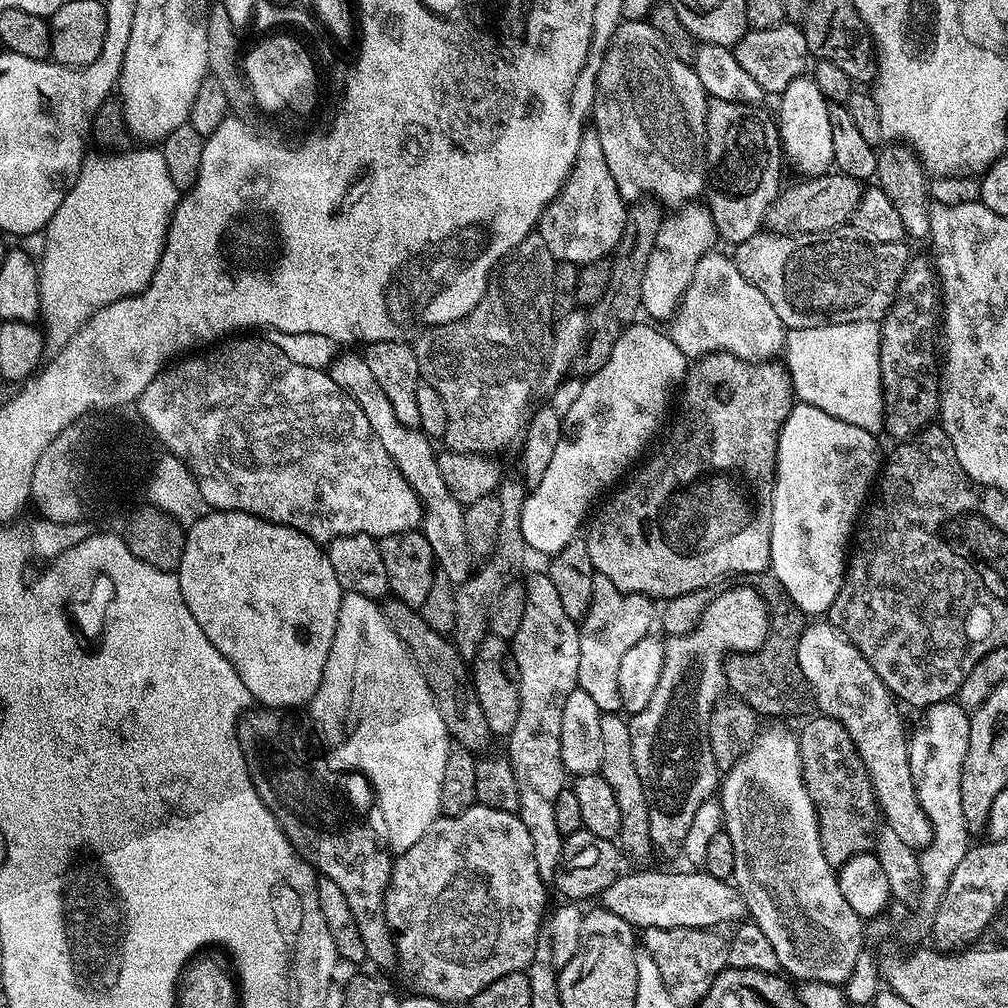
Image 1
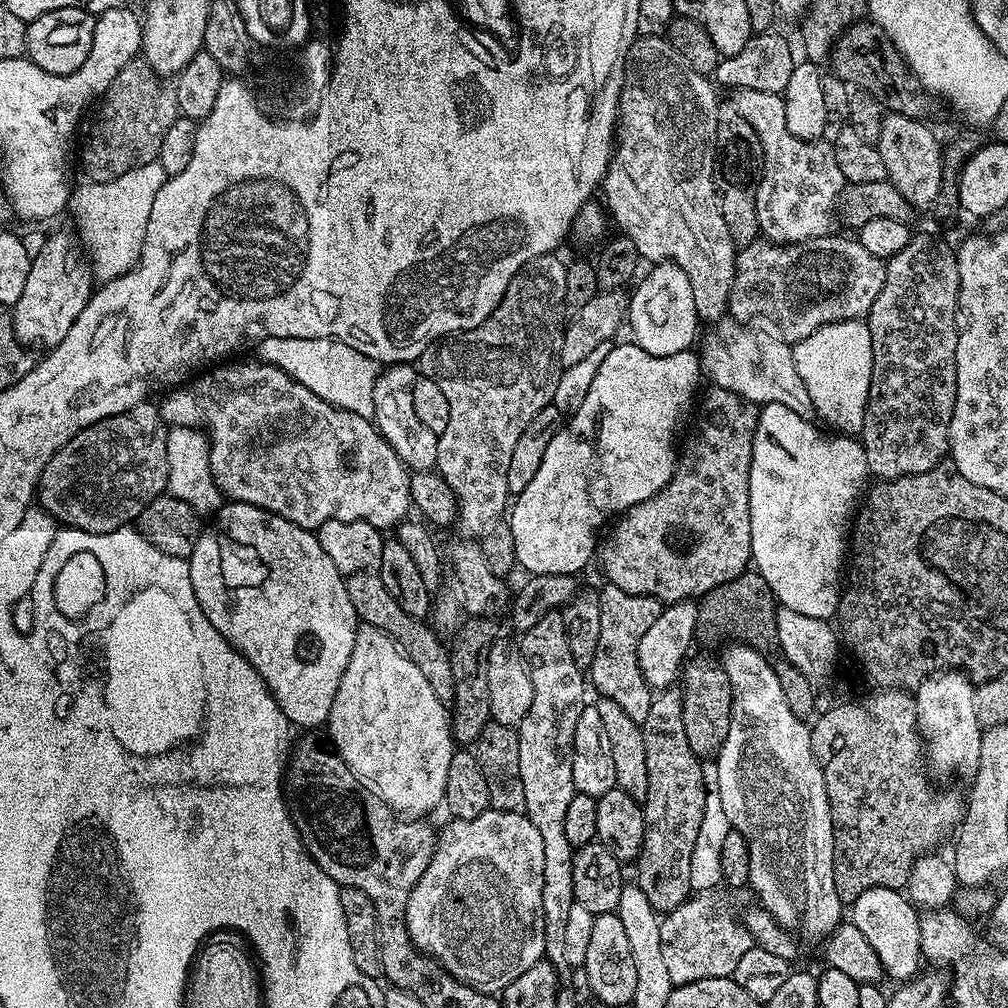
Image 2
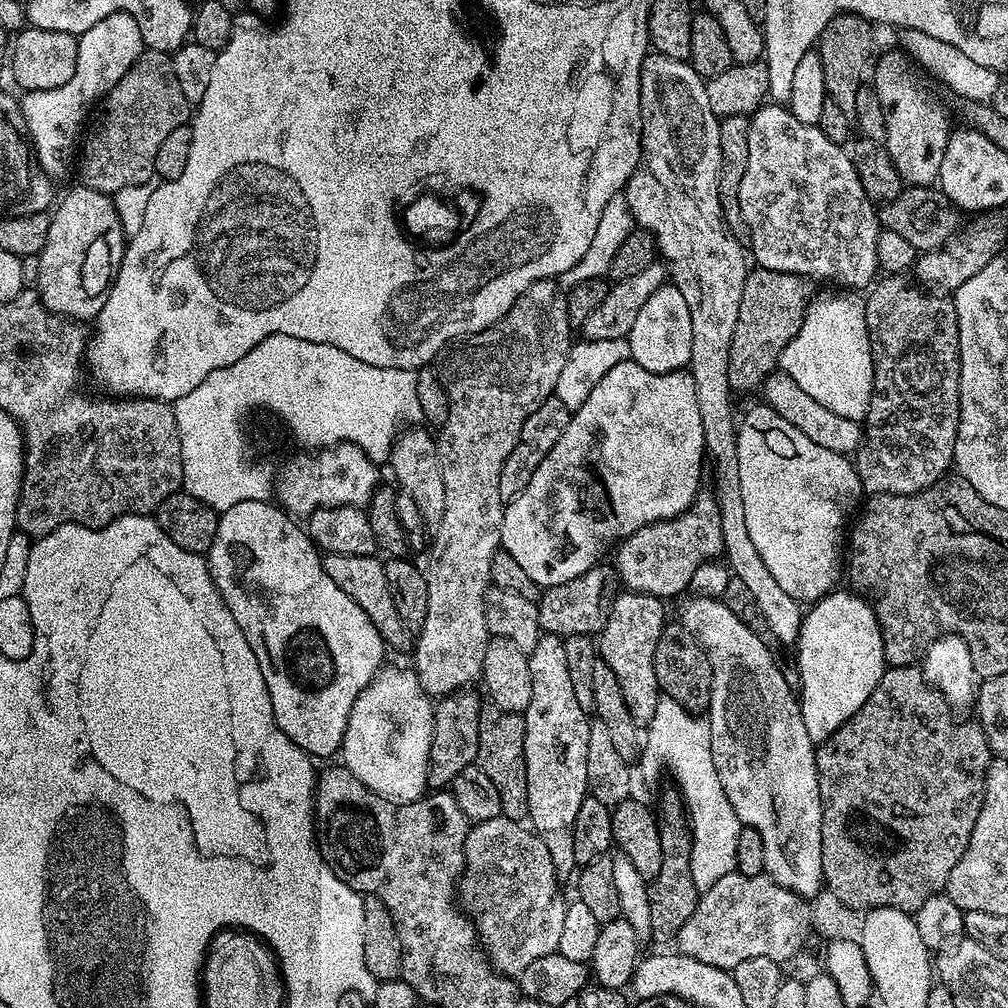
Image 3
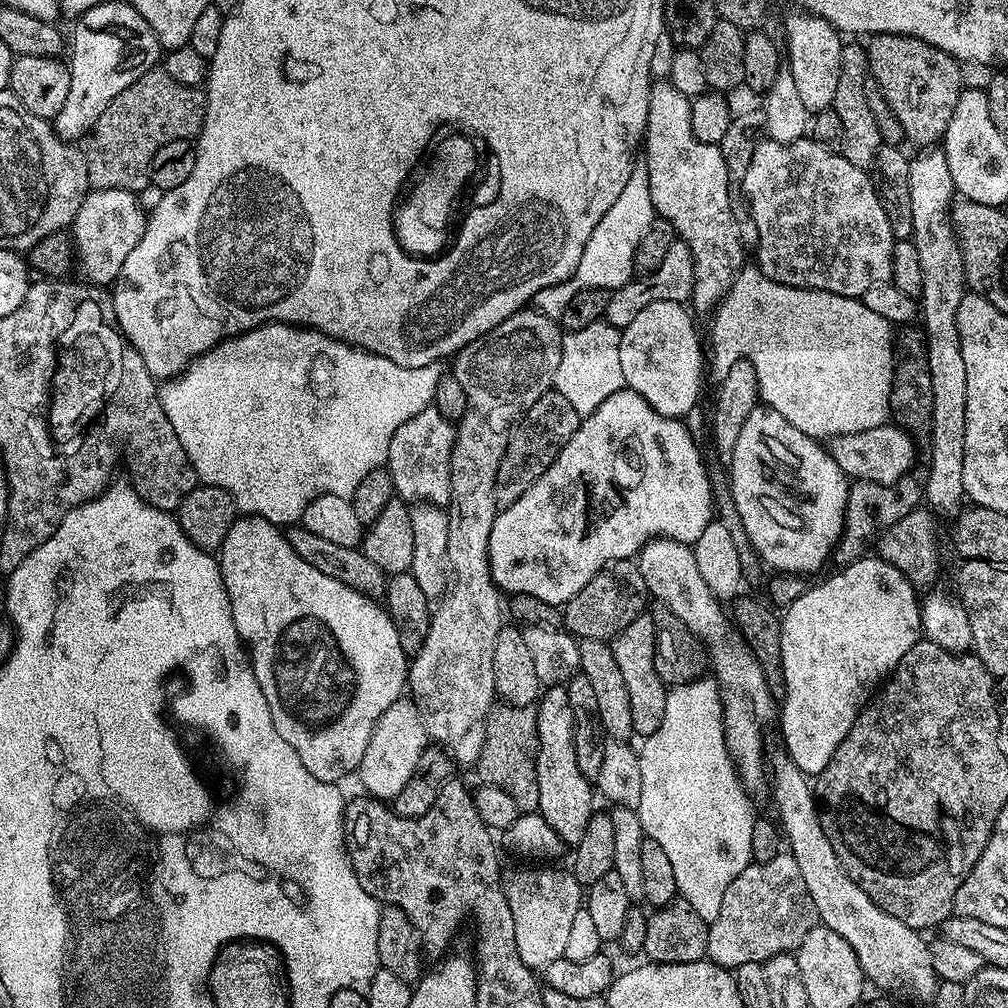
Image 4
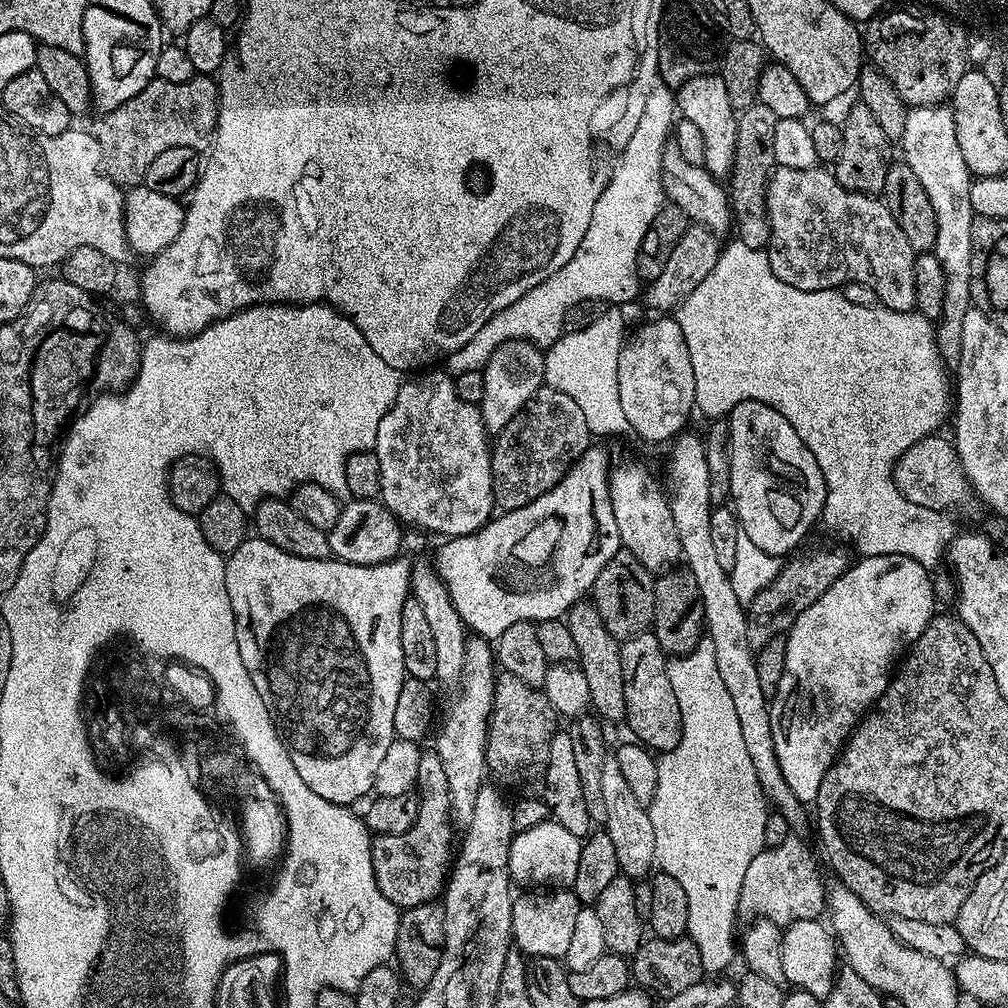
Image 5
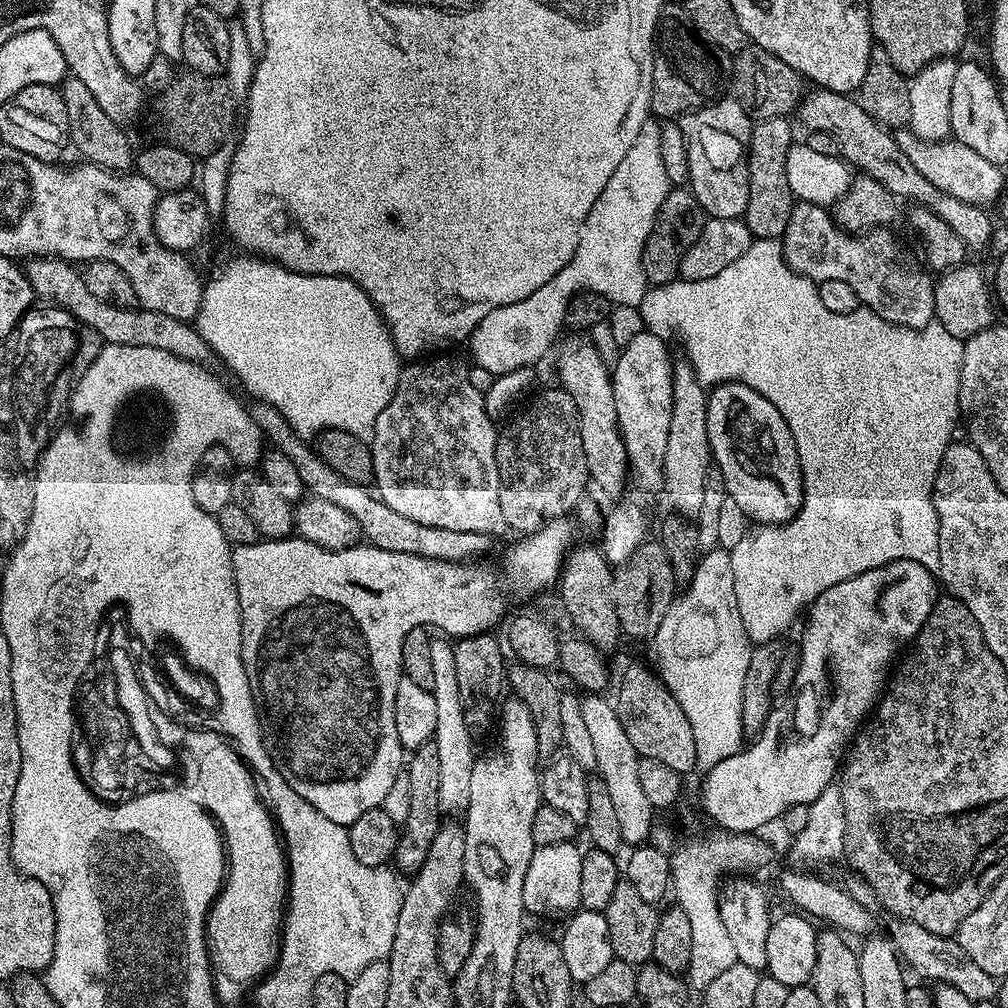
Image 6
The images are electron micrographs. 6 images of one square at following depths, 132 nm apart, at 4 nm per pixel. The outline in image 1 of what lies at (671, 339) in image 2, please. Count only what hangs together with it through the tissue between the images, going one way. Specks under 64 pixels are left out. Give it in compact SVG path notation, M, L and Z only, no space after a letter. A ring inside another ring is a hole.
M703 203L687 204L669 216L672 217L669 220L667 217L660 225L658 238L654 238L654 250L650 250L650 262L646 262L646 274L642 274L640 307L645 317L653 316L648 317L653 321L671 321L694 278L698 262L707 252L713 251L715 244L712 243L718 240L712 215Z

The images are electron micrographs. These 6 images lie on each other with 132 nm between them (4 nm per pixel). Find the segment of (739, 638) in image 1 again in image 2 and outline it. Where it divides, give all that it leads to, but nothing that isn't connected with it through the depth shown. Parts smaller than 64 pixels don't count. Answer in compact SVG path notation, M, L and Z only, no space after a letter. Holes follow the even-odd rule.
M676 690L661 691L653 699L650 714L646 714L646 722L642 726L650 790L642 802L644 848L634 862L634 882L642 894L646 894L650 906L654 906L660 914L673 912L693 895L690 857L694 854L694 842L698 842L708 793L704 789L705 765L700 765L703 764L701 757L695 756L690 750L690 742L686 742L680 697L681 693Z

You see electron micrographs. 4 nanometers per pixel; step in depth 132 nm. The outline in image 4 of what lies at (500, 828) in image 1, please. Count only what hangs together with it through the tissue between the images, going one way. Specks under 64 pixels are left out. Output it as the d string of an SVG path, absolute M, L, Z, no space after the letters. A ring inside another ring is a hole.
M520 868L503 877L504 893L510 906L510 914L514 916L514 942L518 942L518 954L522 954L522 962L533 970L542 970L550 962L564 956L570 925L574 914L582 907L582 885L578 883L571 871L560 868Z

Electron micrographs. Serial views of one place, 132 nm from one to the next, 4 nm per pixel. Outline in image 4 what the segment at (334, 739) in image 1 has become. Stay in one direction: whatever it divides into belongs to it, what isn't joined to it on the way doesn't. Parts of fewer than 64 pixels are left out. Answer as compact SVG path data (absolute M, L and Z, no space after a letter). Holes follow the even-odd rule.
M408 698L394 701L378 718L378 722L370 734L366 752L362 754L358 777L360 776L361 782L364 783L363 791L375 799L390 802L398 794L398 790L402 790L402 786L406 786L406 782L410 782L410 774L414 774L414 766L418 766L418 758L424 753L425 747L424 727L416 705Z

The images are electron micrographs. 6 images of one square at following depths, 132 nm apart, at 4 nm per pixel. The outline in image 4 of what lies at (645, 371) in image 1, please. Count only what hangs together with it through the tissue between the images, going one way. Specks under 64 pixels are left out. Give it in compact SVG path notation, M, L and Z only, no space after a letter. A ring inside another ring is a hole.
M627 386L622 387L619 392L610 394L596 410L585 415L581 419L578 430L574 430L570 442L566 442L566 446L562 446L558 458L554 458L554 462L530 486L530 490L526 490L526 494L522 494L522 498L518 498L518 502L514 502L509 508L501 508L496 513L494 530L490 530L488 561L492 581L501 593L513 596L526 594L547 604L563 606L570 598L574 598L574 594L578 594L578 590L582 590L582 586L586 586L586 582L590 582L590 578L594 578L598 572L604 571L613 561L635 557L651 538L677 540L680 544L689 546L696 544L702 530L706 530L706 526L714 518L714 497L709 469L704 469L700 448L696 445L691 430L684 423L683 419L675 416L658 414L648 405L646 398L642 398Z

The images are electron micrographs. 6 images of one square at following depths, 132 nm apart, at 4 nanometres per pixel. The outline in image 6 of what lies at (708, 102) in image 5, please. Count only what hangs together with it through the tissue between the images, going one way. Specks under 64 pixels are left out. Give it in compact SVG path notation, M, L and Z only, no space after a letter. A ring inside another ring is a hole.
M735 98L713 99L694 112L679 117L678 123L688 151L688 184L694 198L708 218L743 217L750 198L748 147L753 119Z

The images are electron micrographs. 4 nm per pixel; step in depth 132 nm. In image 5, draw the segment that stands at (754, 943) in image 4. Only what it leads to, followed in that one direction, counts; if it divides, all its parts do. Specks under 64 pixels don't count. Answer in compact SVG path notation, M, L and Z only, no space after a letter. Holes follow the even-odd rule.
M797 838L782 842L782 846L765 847L750 862L746 878L742 878L740 909L749 918L769 920L779 926L787 926L799 920L814 920L826 912L826 883L820 877L820 868L812 852Z

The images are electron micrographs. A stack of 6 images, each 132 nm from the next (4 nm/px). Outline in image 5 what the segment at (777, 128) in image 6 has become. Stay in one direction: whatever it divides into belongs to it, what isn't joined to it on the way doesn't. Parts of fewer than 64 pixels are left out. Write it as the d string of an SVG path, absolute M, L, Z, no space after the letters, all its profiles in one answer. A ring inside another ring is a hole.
M759 102L739 113L738 142L734 146L734 162L730 173L730 203L734 221L735 239L741 240L745 248L767 249L772 235L766 210L766 190L773 168L777 167L774 158L774 126L777 118L770 106Z

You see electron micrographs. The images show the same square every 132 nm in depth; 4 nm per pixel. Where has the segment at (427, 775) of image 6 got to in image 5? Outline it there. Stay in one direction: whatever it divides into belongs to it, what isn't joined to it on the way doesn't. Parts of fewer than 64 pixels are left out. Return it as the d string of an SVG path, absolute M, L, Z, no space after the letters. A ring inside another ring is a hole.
M437 767L434 774L436 784L430 785L424 796L419 797L420 809L414 826L406 834L376 836L372 841L372 865L378 890L401 910L433 903L443 893L450 875L450 861L454 856L450 786L446 786L446 770Z

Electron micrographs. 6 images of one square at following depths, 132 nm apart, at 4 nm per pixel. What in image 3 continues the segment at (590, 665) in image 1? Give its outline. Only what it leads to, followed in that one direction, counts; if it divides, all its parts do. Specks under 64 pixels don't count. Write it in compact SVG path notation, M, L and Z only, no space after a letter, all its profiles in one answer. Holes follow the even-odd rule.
M621 591L610 610L606 626L598 633L599 659L604 660L618 677L622 698L626 698L626 706L637 726L646 726L651 722L662 695L654 674L654 646L658 646L658 638L666 623L664 604L665 601L659 596Z

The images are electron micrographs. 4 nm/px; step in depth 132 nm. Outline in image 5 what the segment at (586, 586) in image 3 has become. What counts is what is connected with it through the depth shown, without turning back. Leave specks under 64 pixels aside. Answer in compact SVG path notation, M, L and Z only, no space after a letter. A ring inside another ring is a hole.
M621 550L612 561L602 566L598 578L592 583L590 599L598 614L602 614L606 630L610 630L616 640L623 642L652 628L655 589L653 573L646 566L642 566L642 562L634 558L634 554Z

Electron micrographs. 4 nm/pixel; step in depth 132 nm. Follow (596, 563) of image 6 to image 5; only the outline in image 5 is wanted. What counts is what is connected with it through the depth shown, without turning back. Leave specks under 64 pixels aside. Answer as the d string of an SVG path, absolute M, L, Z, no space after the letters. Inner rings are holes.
M581 598L568 609L566 623L570 635L574 637L576 647L576 660L586 674L586 687L590 690L590 708L601 716L601 721L609 720L610 723L621 723L626 714L626 682L622 674L622 654L620 653L621 641L606 630L606 622L602 622L602 614L598 614L595 604L591 599Z

